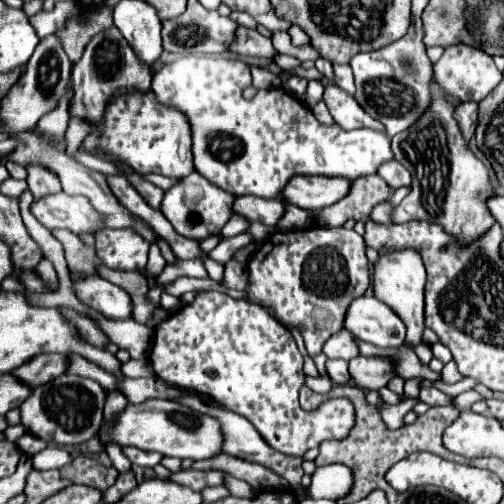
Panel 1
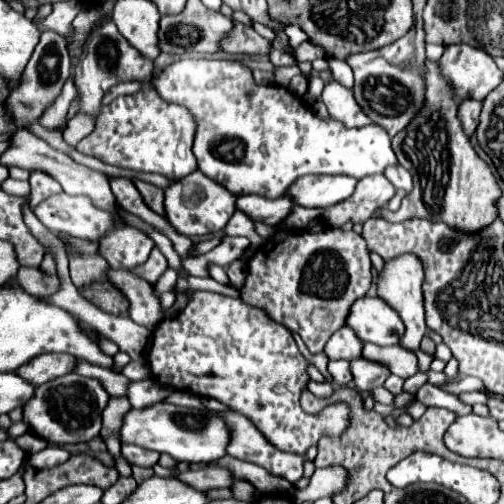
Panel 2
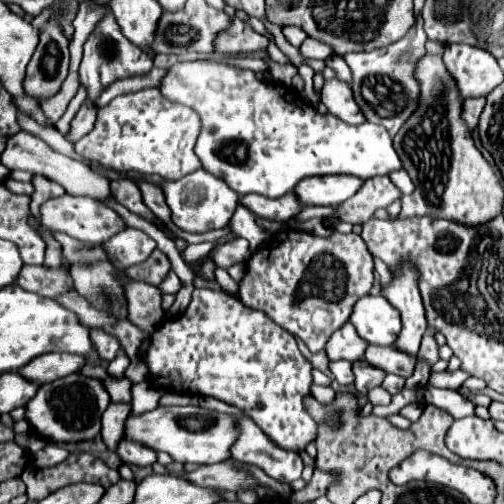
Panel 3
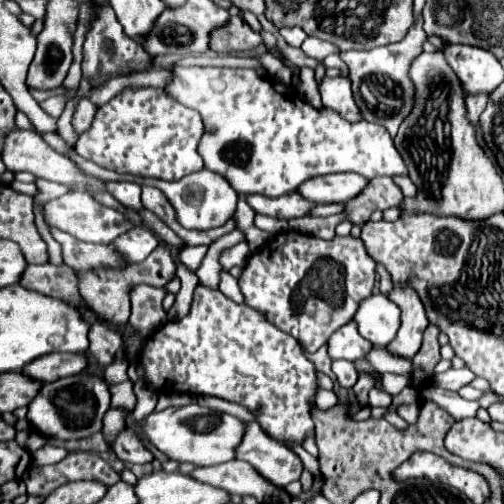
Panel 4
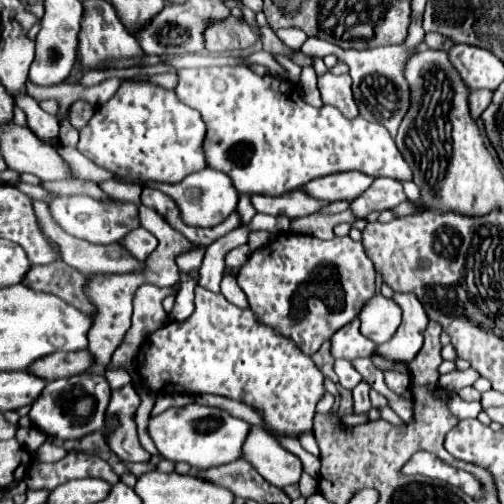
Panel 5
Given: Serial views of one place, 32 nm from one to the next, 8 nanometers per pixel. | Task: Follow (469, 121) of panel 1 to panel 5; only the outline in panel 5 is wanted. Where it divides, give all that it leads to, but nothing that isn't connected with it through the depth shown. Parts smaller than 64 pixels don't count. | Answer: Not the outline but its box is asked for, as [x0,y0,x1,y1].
[470,90,494,118]

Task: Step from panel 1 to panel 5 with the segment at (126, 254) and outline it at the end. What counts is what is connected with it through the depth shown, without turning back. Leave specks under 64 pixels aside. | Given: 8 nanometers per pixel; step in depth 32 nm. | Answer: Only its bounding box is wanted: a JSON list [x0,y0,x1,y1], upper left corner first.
[120,230,158,260]

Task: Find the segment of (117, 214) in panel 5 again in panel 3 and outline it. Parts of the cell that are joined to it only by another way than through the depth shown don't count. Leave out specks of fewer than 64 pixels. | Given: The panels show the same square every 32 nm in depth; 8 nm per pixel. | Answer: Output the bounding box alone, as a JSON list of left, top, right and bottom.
[40,194,128,244]

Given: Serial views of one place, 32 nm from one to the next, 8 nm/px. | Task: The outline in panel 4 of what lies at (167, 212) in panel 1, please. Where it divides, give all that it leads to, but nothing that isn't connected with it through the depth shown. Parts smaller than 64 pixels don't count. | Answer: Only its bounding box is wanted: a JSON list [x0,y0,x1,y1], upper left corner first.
[58,79,238,230]

